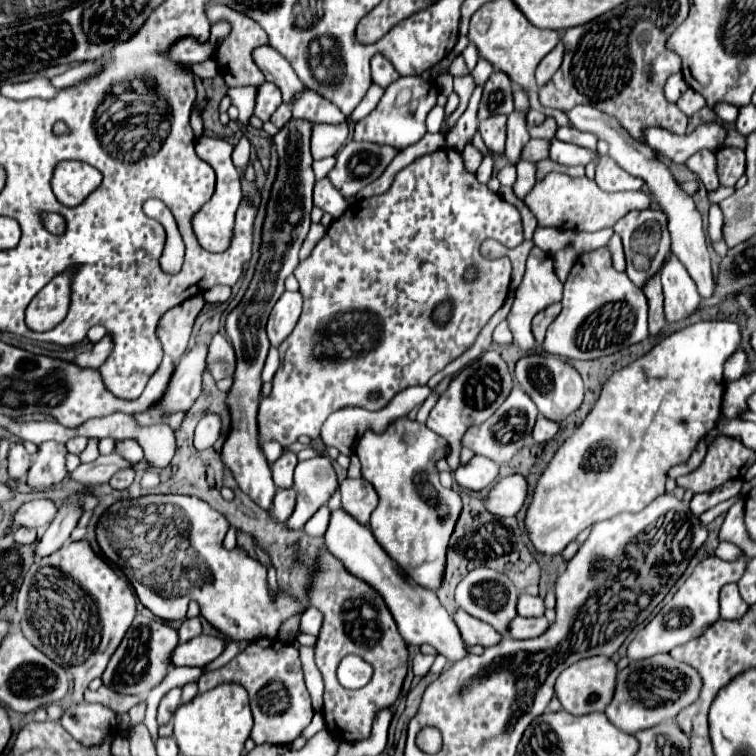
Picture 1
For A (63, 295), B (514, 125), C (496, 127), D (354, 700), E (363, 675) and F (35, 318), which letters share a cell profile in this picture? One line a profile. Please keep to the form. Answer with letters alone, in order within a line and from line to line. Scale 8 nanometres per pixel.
A F
B
C
D
E

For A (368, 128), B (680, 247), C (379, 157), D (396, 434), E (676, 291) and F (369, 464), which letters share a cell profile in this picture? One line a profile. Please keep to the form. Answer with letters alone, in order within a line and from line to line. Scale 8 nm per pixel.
A
B
C
D F
E

